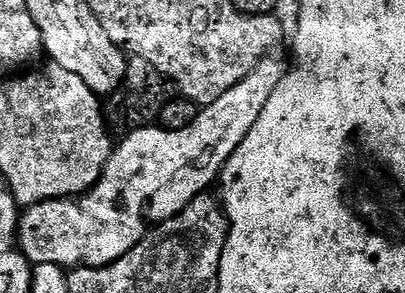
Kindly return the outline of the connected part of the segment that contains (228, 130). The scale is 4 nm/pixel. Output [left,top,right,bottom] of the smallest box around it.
[16,54,286,268]

